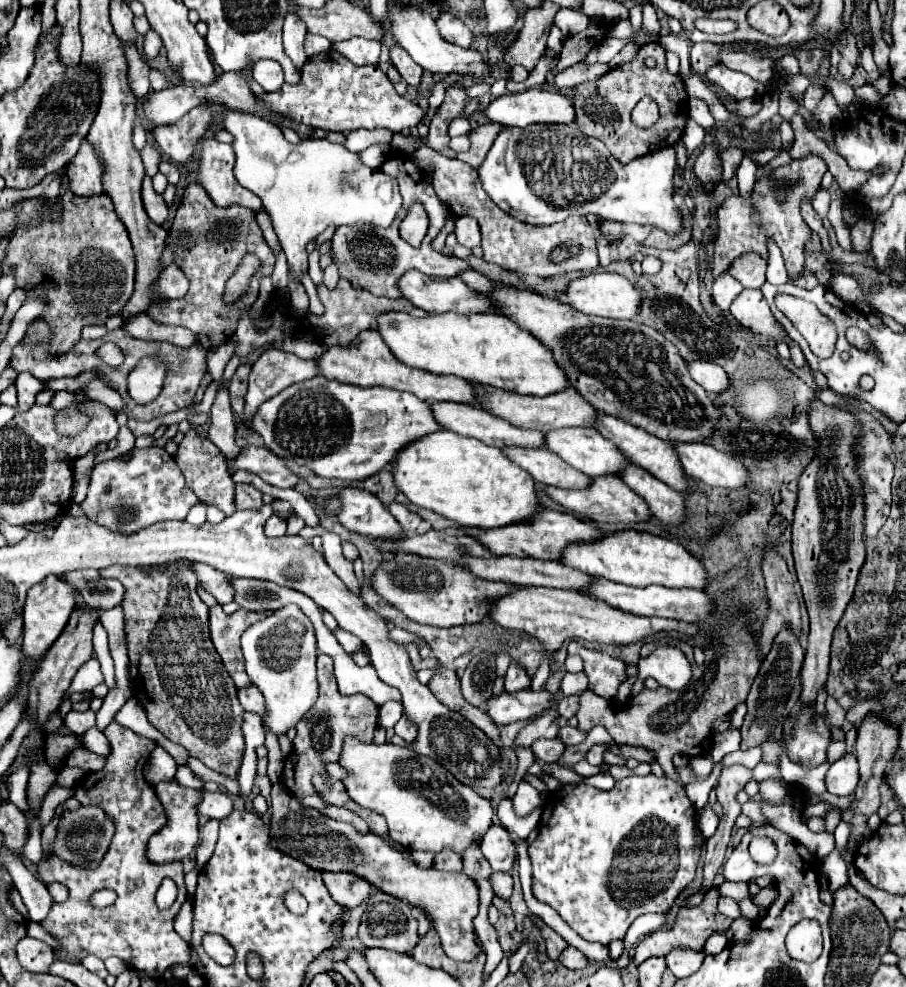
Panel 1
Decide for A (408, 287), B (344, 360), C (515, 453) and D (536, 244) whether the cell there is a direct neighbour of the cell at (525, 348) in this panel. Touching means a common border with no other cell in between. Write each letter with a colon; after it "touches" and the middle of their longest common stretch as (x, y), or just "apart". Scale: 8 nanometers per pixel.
A: touches (460, 313)
B: touches (419, 367)
C: apart
D: apart

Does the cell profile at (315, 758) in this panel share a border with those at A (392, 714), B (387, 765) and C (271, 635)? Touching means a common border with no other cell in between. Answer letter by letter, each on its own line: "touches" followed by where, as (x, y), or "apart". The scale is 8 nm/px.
A: touches (377, 716)
B: touches (354, 738)
C: touches (316, 669)

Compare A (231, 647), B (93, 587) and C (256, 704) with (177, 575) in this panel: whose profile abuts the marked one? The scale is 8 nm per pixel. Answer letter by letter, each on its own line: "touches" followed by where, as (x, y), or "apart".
A: touches (217, 651)
B: touches (122, 584)
C: touches (239, 701)

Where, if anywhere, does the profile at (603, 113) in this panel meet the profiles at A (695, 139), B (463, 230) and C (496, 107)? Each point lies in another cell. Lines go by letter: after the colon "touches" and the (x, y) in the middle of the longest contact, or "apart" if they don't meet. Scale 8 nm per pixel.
A: touches (683, 128)
B: apart
C: touches (574, 111)

